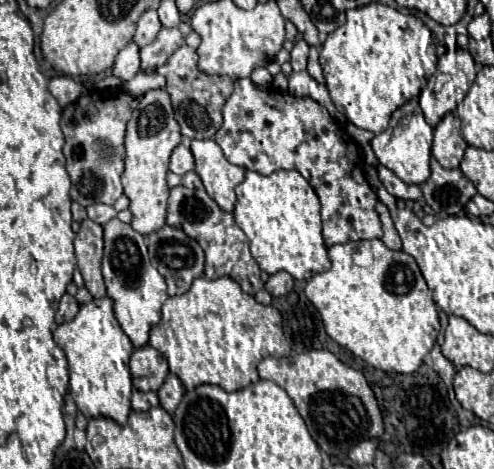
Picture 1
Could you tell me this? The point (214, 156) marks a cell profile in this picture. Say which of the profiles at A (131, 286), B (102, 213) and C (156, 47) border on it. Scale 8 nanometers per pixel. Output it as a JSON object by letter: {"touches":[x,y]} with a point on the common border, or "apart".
{"A":"apart","B":"apart","C":"apart"}

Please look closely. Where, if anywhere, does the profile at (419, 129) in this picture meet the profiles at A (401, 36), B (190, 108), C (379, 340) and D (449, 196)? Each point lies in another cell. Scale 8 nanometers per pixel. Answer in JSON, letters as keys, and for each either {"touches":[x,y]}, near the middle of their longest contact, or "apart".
{"A":{"touches":[393,112]},"B":"apart","C":"apart","D":{"touches":[430,171]}}

